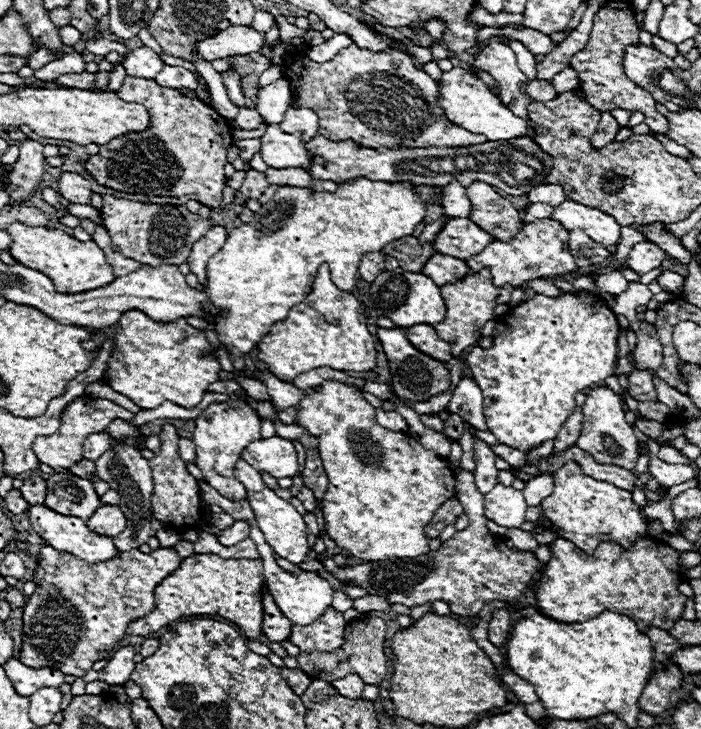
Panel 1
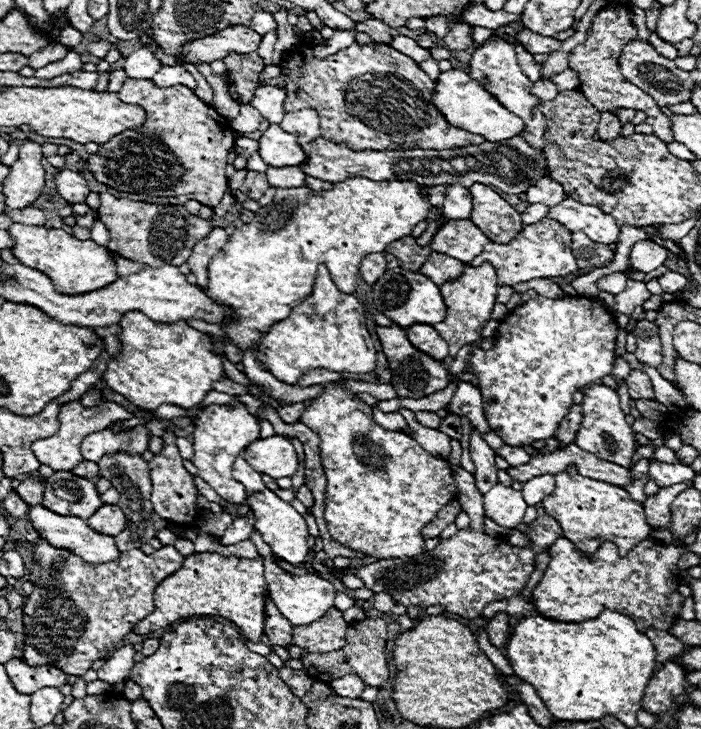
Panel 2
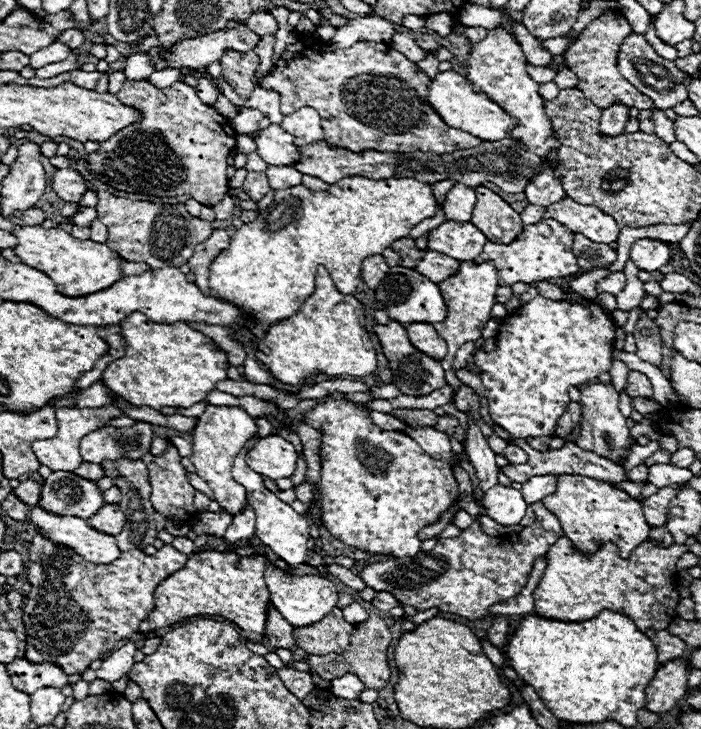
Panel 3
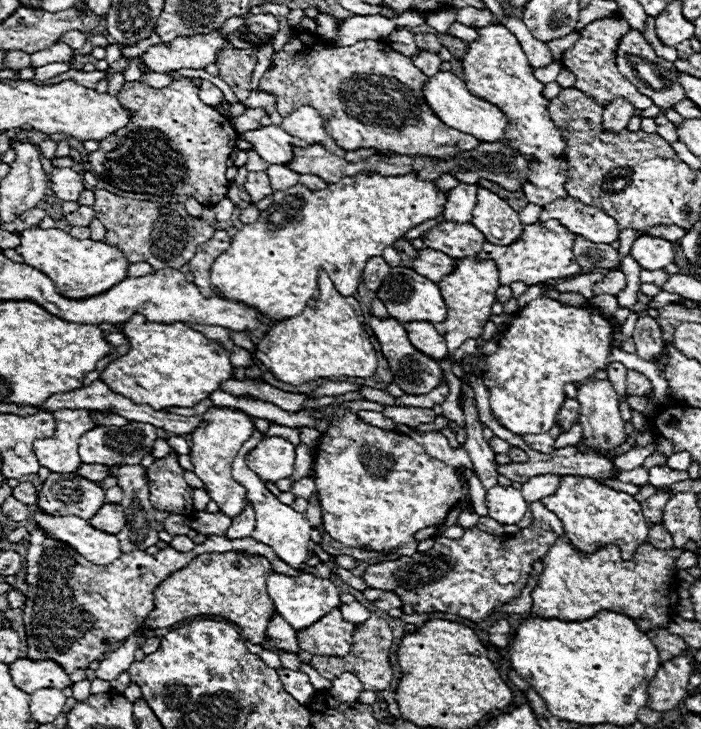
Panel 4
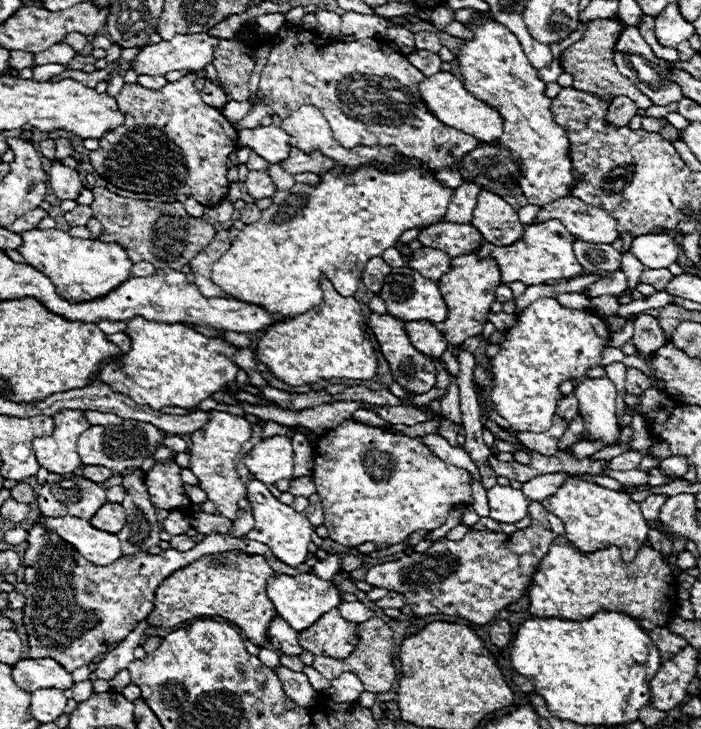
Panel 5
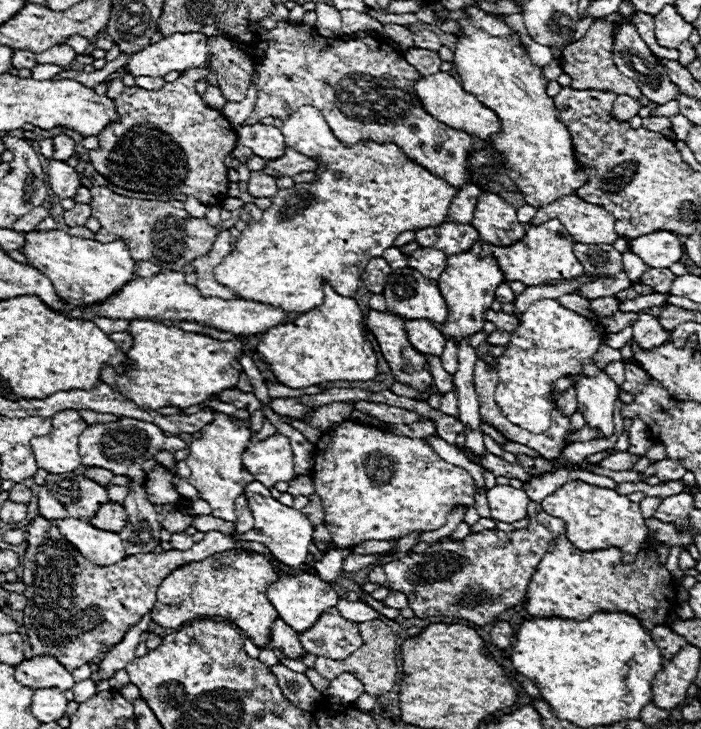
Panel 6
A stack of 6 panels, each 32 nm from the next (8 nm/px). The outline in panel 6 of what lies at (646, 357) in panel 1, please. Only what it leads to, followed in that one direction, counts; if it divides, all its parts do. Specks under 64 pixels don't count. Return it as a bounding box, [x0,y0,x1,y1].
[634,312,670,348]

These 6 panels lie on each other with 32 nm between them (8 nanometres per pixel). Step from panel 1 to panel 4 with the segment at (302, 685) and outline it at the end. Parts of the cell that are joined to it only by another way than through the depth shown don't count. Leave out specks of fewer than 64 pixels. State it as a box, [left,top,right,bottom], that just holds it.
[276,668,316,706]

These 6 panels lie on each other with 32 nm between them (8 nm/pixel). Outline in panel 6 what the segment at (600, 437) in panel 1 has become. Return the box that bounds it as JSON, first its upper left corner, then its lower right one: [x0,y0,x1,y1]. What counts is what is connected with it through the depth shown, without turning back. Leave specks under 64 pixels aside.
[576,370,618,438]

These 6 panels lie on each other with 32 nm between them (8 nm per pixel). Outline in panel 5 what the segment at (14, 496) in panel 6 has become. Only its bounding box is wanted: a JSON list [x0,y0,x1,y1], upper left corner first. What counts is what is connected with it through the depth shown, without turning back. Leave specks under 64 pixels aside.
[10,484,34,504]

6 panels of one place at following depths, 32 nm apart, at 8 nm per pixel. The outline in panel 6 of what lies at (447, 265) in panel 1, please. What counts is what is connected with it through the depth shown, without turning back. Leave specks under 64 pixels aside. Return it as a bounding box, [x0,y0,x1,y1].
[408,248,446,280]

